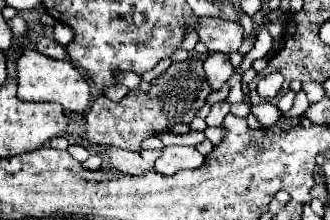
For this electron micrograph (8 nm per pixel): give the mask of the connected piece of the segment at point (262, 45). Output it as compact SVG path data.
M265 17L253 48L243 56L242 64L239 67L241 74L251 68L255 60L263 58L272 50L274 39L267 30L266 24L268 22L268 18Z

